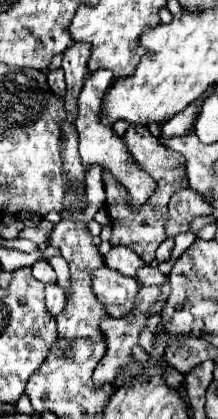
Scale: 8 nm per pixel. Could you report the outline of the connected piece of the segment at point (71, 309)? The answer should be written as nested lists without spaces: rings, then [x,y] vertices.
[[[59,221],[49,237],[49,245],[57,247],[61,251],[61,255],[65,257],[65,261],[69,263],[71,269],[71,285],[67,291],[67,305],[65,309],[55,317],[57,319],[57,341],[67,341],[67,347],[63,349],[65,353],[71,351],[71,347],[75,345],[75,339],[83,337],[83,339],[91,339],[91,341],[105,341],[103,331],[99,331],[99,323],[103,319],[107,319],[107,311],[103,311],[103,305],[99,303],[99,299],[95,299],[95,293],[91,291],[91,271],[95,271],[95,267],[103,267],[103,257],[97,249],[97,245],[93,243],[93,237],[87,229],[85,223],[75,223],[75,221]]]

